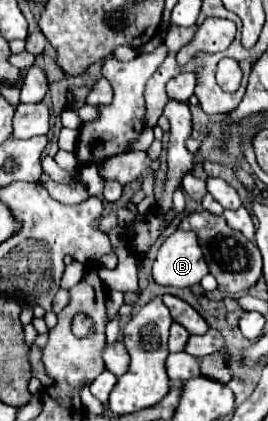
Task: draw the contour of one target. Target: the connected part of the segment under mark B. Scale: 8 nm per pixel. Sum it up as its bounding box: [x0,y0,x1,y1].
[152,232,208,288]

